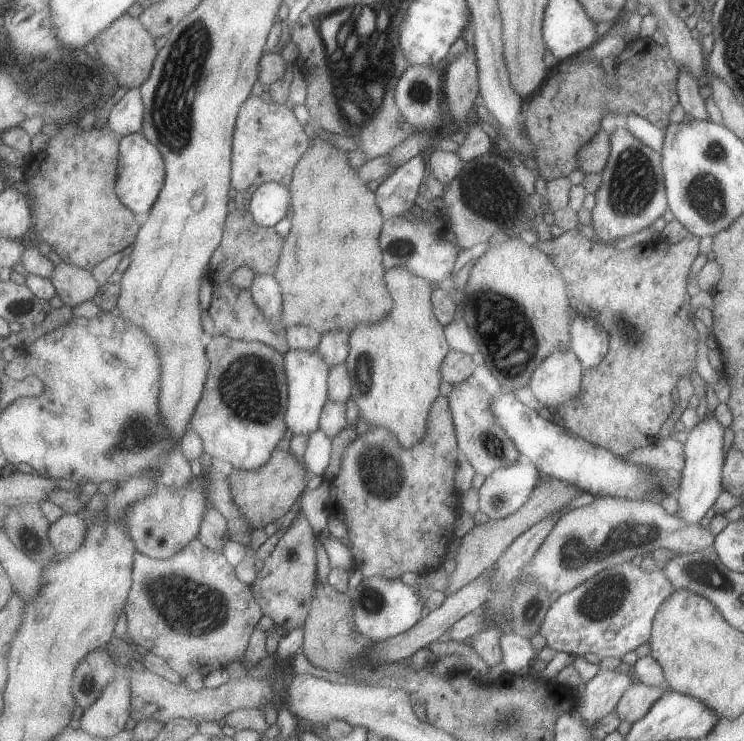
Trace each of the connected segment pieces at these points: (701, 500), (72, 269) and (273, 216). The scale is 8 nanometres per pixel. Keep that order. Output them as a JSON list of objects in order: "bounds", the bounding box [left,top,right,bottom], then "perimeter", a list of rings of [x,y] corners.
[{"bounds":[676,412,726,523],"perimeter":[[[714,412],[705,416],[688,433],[685,443],[685,467],[680,474],[679,484],[679,513],[676,515],[687,523],[700,523],[704,515],[712,506],[715,506],[721,499],[721,493],[725,493],[722,487],[723,466],[726,452],[724,452],[724,426],[718,421]]]},{"bounds":[52,261,101,306],"perimeter":[[[64,261],[58,265],[52,276],[64,304],[78,306],[86,300],[95,300],[101,285],[92,271]]]},{"bounds":[247,182,294,227],"perimeter":[[[281,182],[263,184],[247,205],[257,223],[263,227],[278,226],[284,218],[288,218],[294,202],[291,186]]]}]

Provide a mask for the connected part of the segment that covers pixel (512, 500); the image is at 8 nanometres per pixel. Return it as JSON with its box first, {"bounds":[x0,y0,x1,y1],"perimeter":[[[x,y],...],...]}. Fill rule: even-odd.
{"bounds":[479,456,541,520],"perimeter":[[[526,456],[509,467],[499,468],[485,477],[485,483],[479,488],[479,510],[490,520],[514,514],[529,502],[541,475]]]}

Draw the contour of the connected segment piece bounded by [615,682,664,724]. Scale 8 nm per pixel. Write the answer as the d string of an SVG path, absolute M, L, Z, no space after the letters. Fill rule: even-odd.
M644 683L632 685L618 701L615 713L621 721L634 724L642 720L652 705L663 695L660 687L651 687Z

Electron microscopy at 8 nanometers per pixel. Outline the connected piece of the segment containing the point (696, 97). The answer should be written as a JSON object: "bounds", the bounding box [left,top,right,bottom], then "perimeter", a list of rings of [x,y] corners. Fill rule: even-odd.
{"bounds":[677,67,710,119],"perimeter":[[[684,67],[679,68],[677,78],[677,91],[679,103],[683,106],[687,118],[710,119],[704,98],[700,95],[698,77],[693,76]]]}

